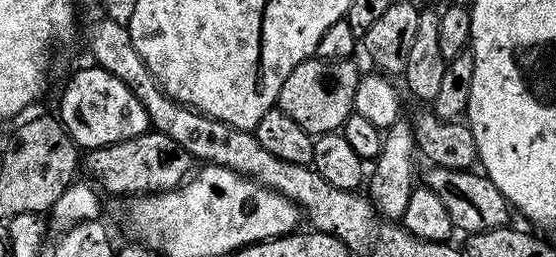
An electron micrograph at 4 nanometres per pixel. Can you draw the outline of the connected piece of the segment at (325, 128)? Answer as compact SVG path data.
M359 57L321 62L296 68L284 84L278 101L284 115L295 119L314 137L327 137L341 131L353 109L355 113L363 80L363 72L360 71L363 63Z

